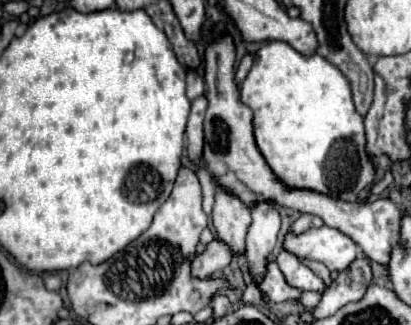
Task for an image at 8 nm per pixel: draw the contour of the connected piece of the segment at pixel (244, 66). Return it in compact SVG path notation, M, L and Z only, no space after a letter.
M247 54L239 63L235 72L235 81L240 86L243 80L246 78L251 66L253 64L254 57L252 54Z

